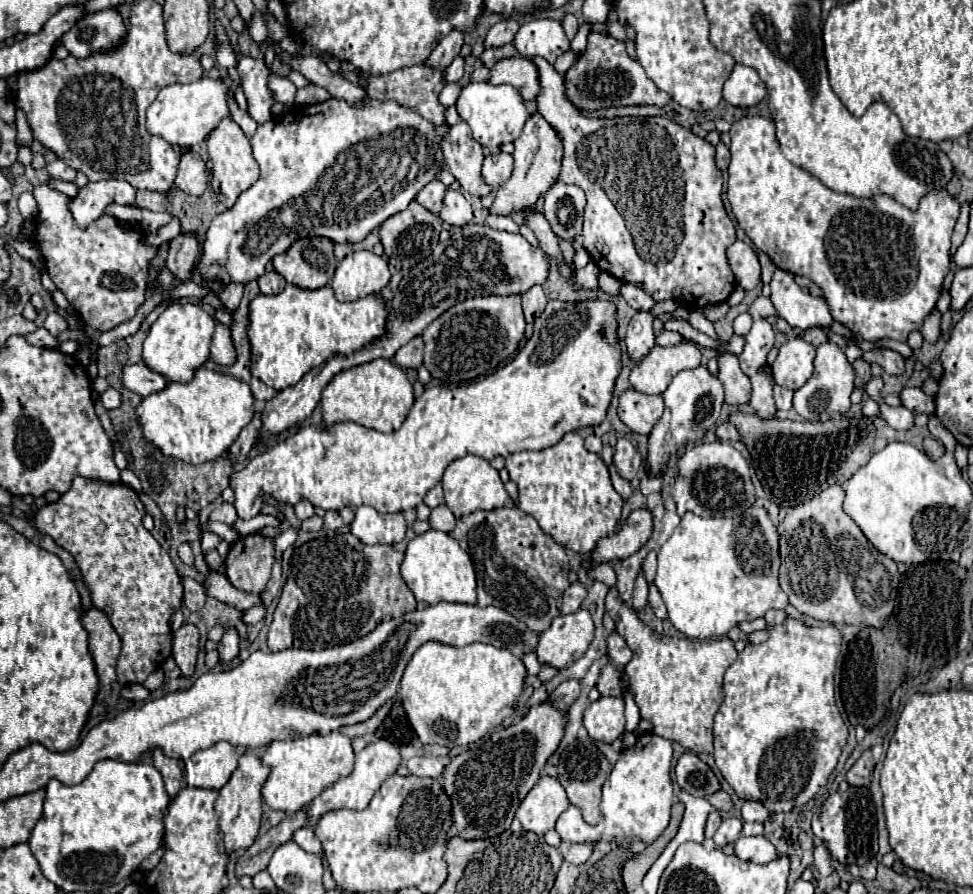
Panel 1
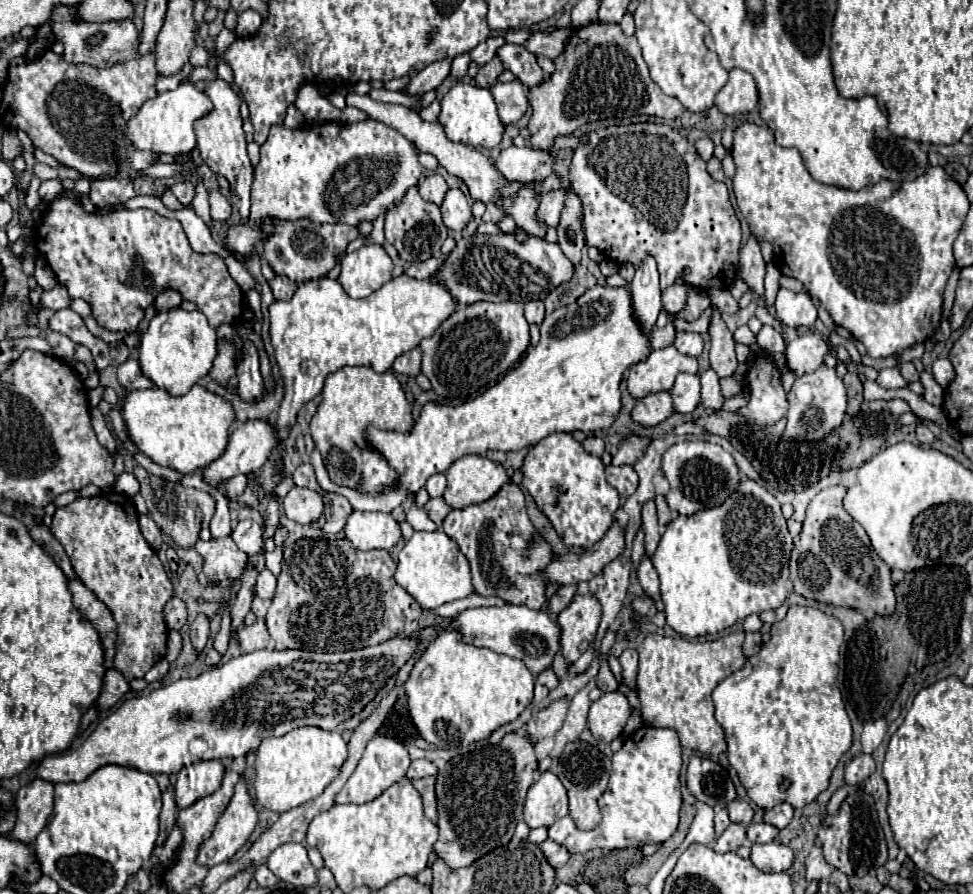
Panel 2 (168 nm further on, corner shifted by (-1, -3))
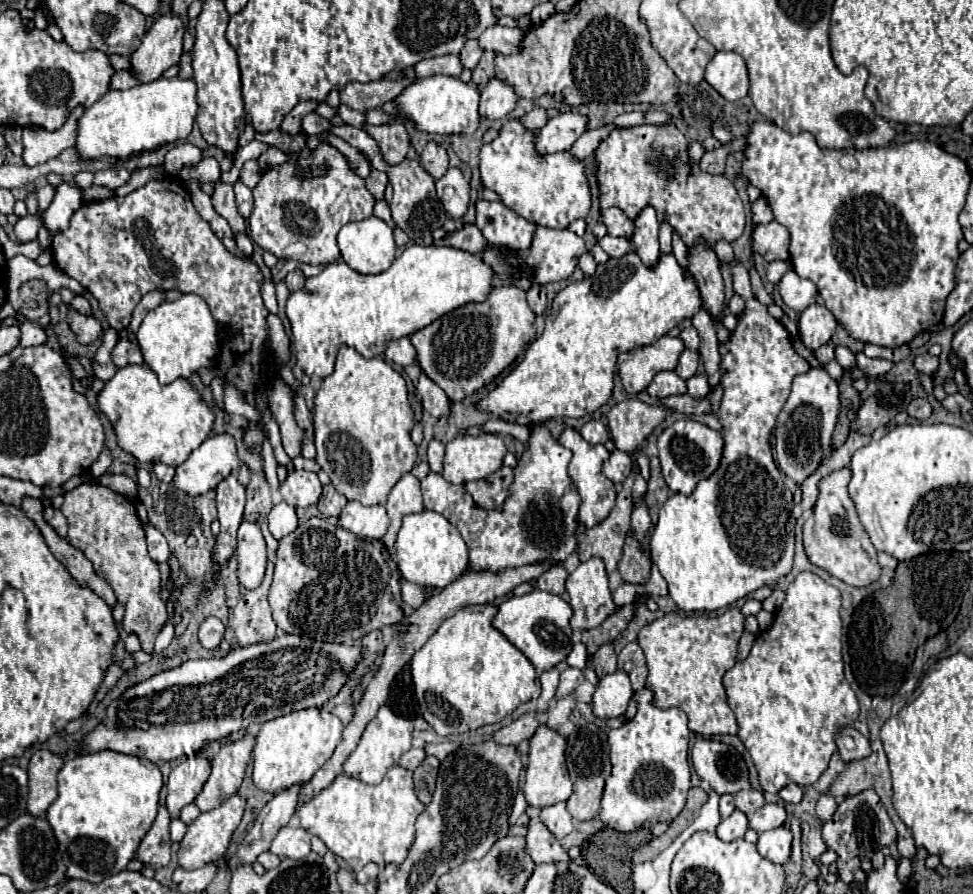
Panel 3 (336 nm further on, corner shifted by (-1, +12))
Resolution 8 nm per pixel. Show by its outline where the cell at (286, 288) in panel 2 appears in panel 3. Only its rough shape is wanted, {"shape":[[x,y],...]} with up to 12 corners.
{"shape":[[296,269],[286,275],[288,291],[302,289],[304,275]]}

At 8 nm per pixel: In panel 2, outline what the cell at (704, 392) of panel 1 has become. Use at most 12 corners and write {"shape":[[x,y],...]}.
{"shape":[[678,374],[670,394],[674,412],[700,406],[700,378]]}

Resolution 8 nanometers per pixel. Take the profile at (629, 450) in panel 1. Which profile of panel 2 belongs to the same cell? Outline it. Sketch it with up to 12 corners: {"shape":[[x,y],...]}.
{"shape":[[608,466],[606,480],[624,498],[638,488],[632,466]]}

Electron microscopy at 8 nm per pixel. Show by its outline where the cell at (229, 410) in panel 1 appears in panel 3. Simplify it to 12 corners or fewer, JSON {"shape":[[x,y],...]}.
{"shape":[[146,365],[98,395],[118,445],[178,467],[212,433],[190,379]]}

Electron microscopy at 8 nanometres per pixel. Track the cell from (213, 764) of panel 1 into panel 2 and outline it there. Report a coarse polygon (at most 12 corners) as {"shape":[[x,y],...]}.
{"shape":[[220,760],[182,768],[174,784],[178,810],[216,792]]}

